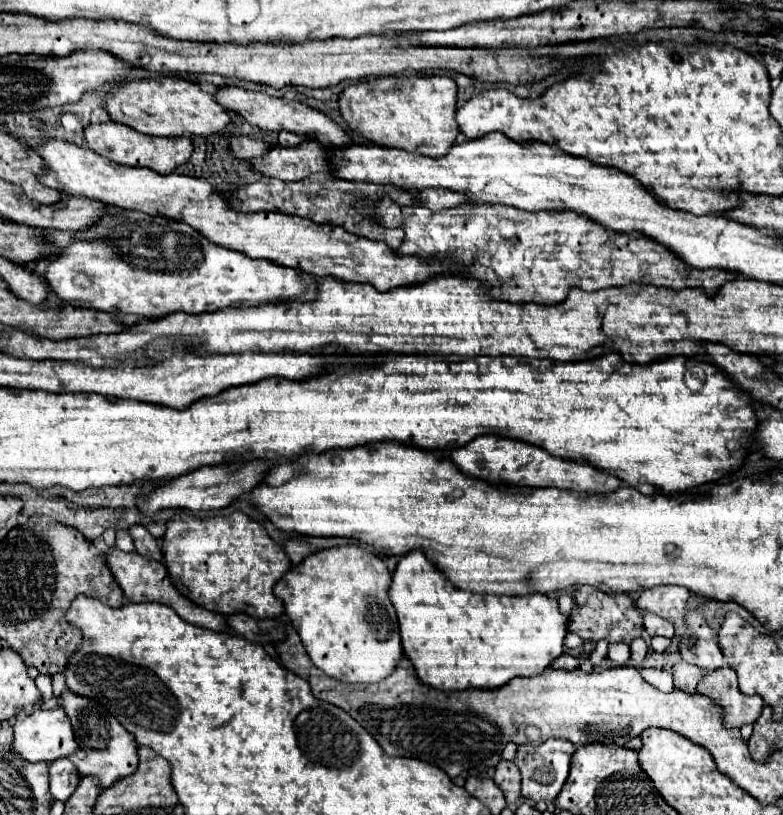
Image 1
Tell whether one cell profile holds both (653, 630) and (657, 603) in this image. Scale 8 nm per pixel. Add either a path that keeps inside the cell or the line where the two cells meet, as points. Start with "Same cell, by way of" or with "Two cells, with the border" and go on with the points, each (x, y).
Two cells, with the border (645, 613), (655, 613), (655, 615), (663, 617), (663, 619), (670, 621), (674, 625)

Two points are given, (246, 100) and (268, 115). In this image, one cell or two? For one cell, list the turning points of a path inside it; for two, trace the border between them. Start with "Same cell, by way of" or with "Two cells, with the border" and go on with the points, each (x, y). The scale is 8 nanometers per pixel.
Same cell, by way of (255, 109)

